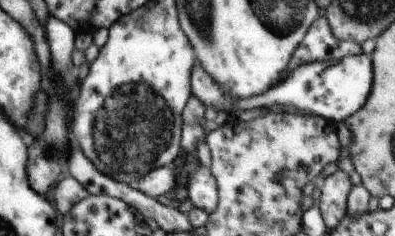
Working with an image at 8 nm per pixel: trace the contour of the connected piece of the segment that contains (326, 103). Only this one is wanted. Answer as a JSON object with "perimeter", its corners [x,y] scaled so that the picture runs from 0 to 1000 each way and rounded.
{"perimeter":[[[911,225],[909,233],[891,233],[863,246],[858,258],[823,254],[795,258],[792,267],[759,275],[747,288],[734,322],[714,347],[684,369],[678,386],[633,415],[600,419],[592,428],[587,458],[595,466],[630,466],[653,453],[681,453],[691,441],[709,441],[709,449],[747,449],[754,466],[775,466],[790,483],[820,496],[833,517],[843,517],[851,534],[866,538],[871,513],[906,475],[922,436],[932,424],[932,403],[939,394],[944,352],[944,271],[939,233]]]}

